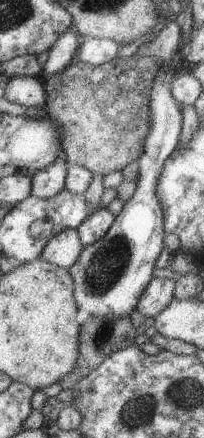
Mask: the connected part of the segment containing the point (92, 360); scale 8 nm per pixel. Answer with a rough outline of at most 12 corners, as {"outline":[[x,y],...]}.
{"outline":[[130,314],[83,316],[76,364],[57,382],[63,389],[137,336]]}

